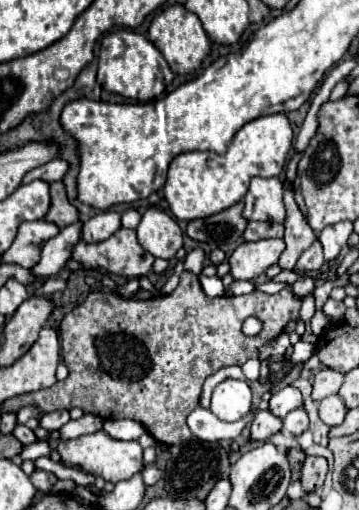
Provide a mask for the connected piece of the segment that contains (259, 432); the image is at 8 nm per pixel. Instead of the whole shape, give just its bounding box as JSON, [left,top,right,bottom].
[250,409,282,441]

